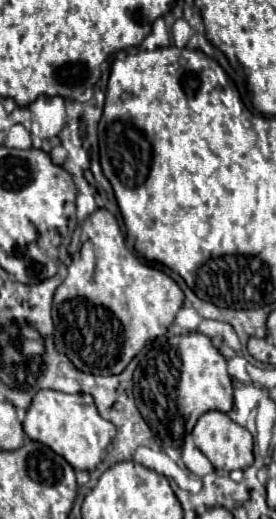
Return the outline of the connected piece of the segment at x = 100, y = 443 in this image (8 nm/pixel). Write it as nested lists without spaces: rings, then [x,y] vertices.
[[[38,391],[28,407],[24,419],[24,433],[32,441],[42,441],[58,455],[62,455],[74,469],[92,471],[102,461],[102,455],[116,435],[116,427],[100,417],[90,395],[68,395],[62,391]]]

